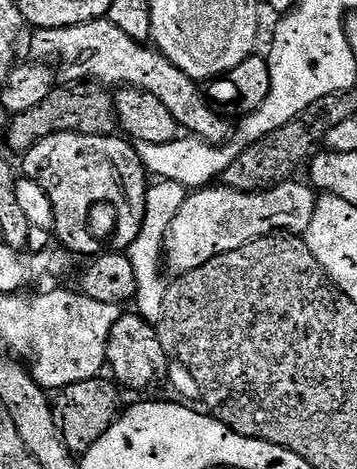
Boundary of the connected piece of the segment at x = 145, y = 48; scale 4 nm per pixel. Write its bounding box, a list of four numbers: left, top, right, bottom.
[29,16,231,144]

